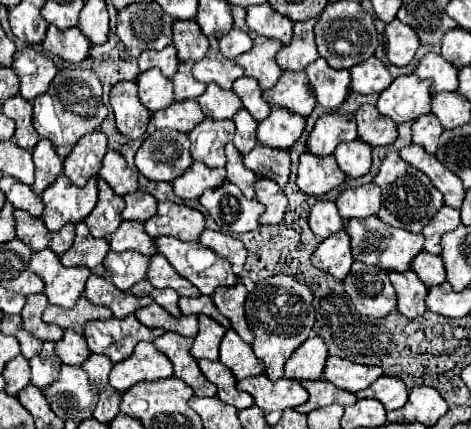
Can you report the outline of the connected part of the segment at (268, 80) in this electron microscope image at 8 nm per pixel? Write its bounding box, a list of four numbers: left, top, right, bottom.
[236,36,282,90]

